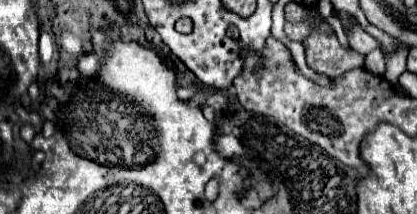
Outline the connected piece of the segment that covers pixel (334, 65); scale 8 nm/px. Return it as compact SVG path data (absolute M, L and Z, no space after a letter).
M322 21L318 29L306 39L306 61L316 73L340 77L344 71L364 67L364 57L352 49L340 47L330 25Z

